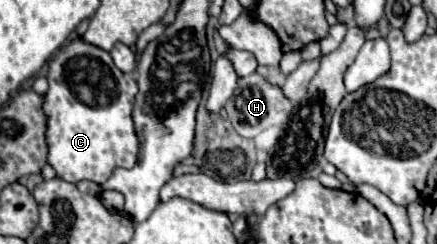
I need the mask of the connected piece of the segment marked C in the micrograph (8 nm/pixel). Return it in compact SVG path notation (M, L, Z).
M77 38L63 46L49 62L47 82L49 90L43 96L41 110L47 116L47 164L53 166L57 178L71 184L77 184L81 180L93 180L97 184L103 184L111 176L113 168L131 168L131 164L135 164L139 154L139 142L135 140L135 130L131 128L131 104L137 92L137 84L131 74L121 72L113 64L109 52L85 42L83 38Z

